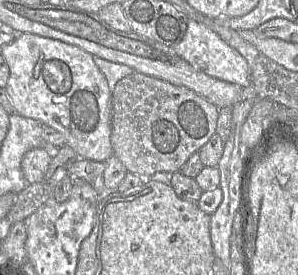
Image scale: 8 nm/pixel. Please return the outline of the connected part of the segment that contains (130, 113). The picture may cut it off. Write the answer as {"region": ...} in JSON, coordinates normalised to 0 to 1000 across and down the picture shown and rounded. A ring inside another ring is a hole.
{"region":[[[450,262],[403,287],[372,353],[372,531],[379,564],[433,629],[507,647],[520,629],[577,633],[604,622],[624,585],[668,553],[725,484],[735,393],[634,320]]]}

